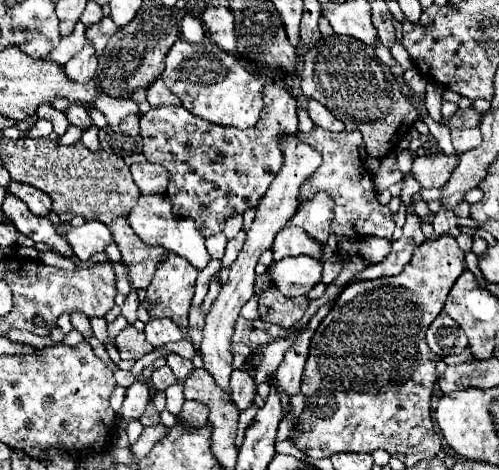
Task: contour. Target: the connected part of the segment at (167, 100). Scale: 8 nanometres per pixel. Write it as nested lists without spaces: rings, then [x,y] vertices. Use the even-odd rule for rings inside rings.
[[[158,79],[156,83],[150,85],[150,89],[146,91],[146,99],[150,103],[150,107],[166,107],[166,105],[180,105],[180,99],[176,99],[176,95],[172,95],[168,91],[168,87],[164,87],[164,81]]]

